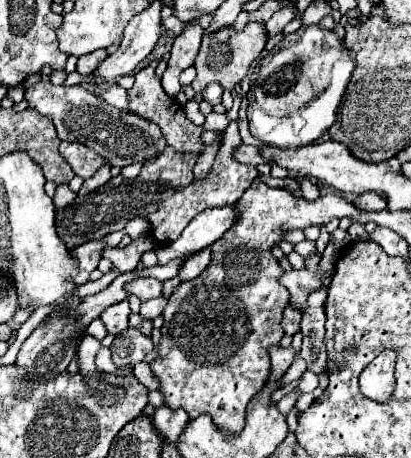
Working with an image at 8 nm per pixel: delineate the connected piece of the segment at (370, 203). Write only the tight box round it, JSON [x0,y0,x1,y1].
[354,193,386,211]

